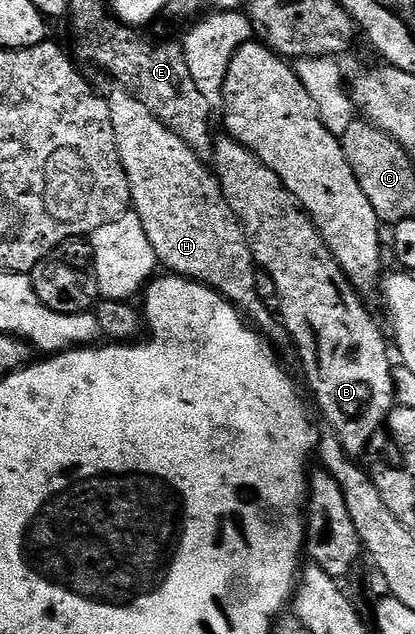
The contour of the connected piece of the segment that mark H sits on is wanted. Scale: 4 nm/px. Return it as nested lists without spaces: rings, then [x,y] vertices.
[[[131,89],[116,90],[107,95],[110,118],[116,132],[116,142],[120,145],[120,158],[128,172],[132,188],[132,206],[134,213],[140,217],[154,244],[159,265],[165,271],[183,274],[186,278],[194,278],[214,286],[221,294],[232,299],[242,307],[243,313],[257,327],[265,328],[272,322],[272,314],[264,307],[260,294],[256,291],[256,274],[258,267],[252,254],[252,243],[244,231],[240,215],[232,209],[220,179],[216,177],[213,167],[203,162],[201,155],[181,134],[149,108]]]

